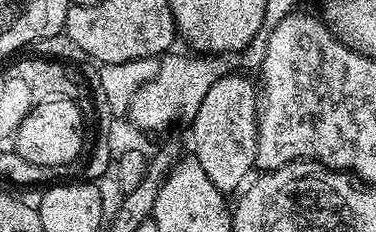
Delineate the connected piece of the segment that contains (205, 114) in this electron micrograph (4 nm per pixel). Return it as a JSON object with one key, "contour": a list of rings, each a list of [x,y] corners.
{"contour":[[[239,72],[228,74],[218,80],[207,92],[206,98],[202,100],[197,114],[190,118],[190,124],[192,124],[191,157],[196,158],[198,164],[202,164],[202,172],[206,172],[210,184],[214,184],[214,188],[221,190],[226,196],[235,195],[257,169],[258,124],[256,116],[260,113],[260,100],[257,83],[253,79],[251,82],[248,77],[247,73]]]}

